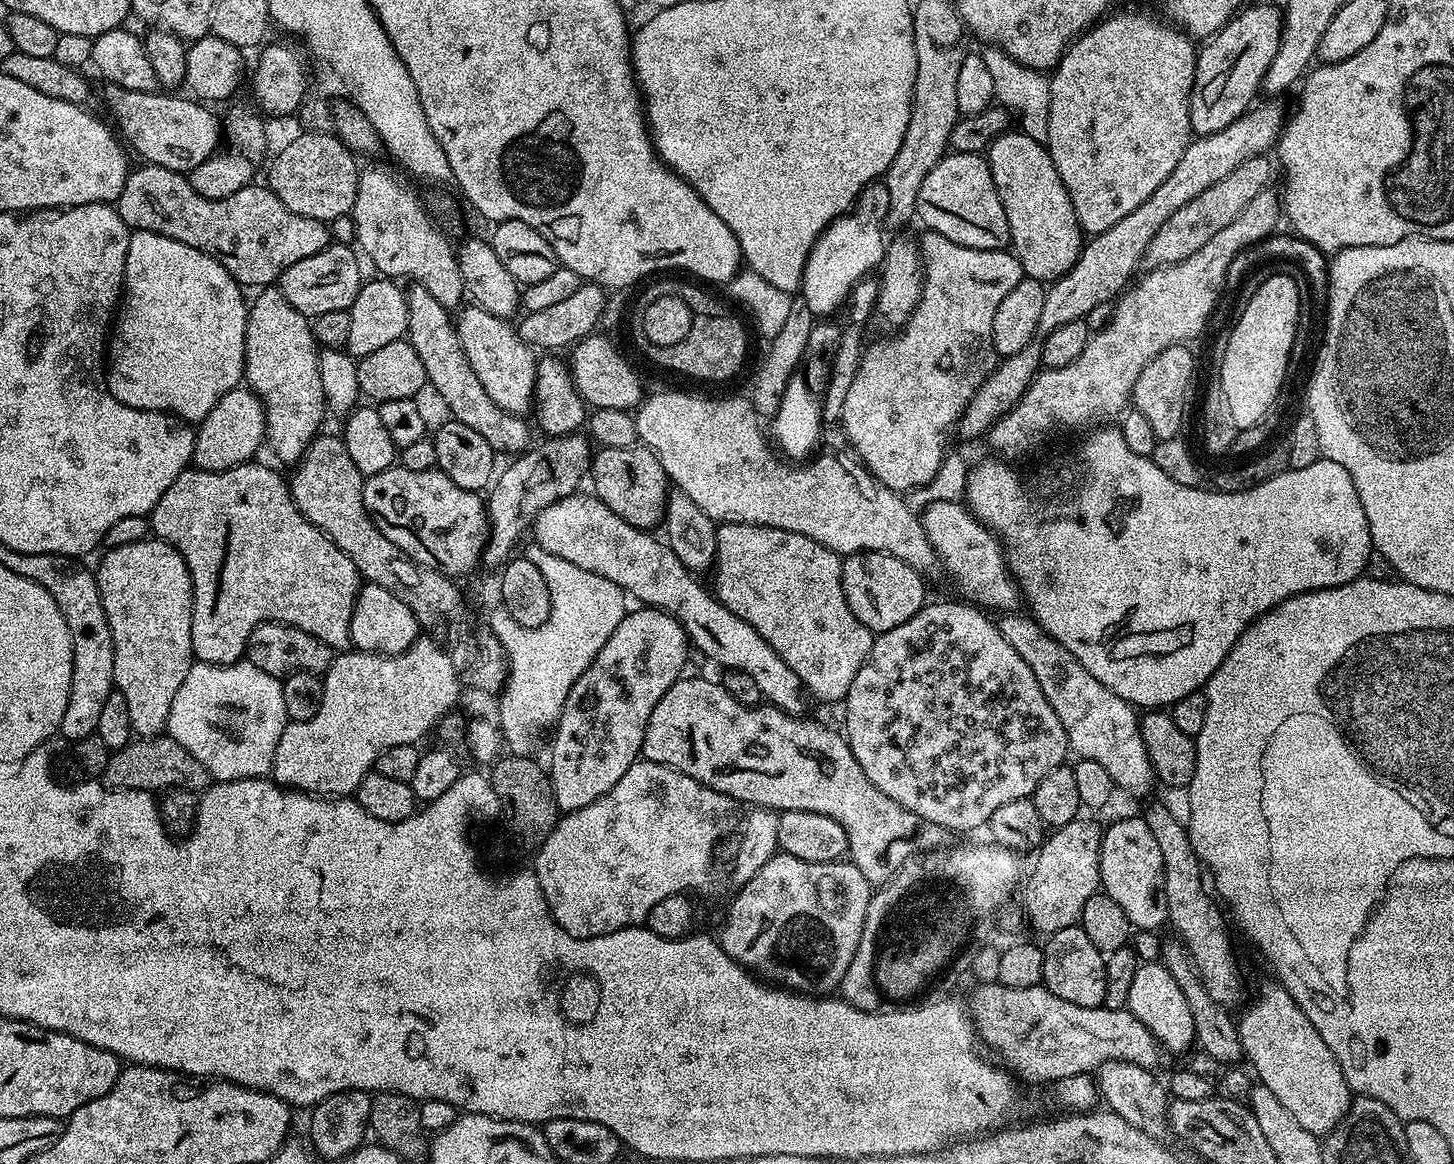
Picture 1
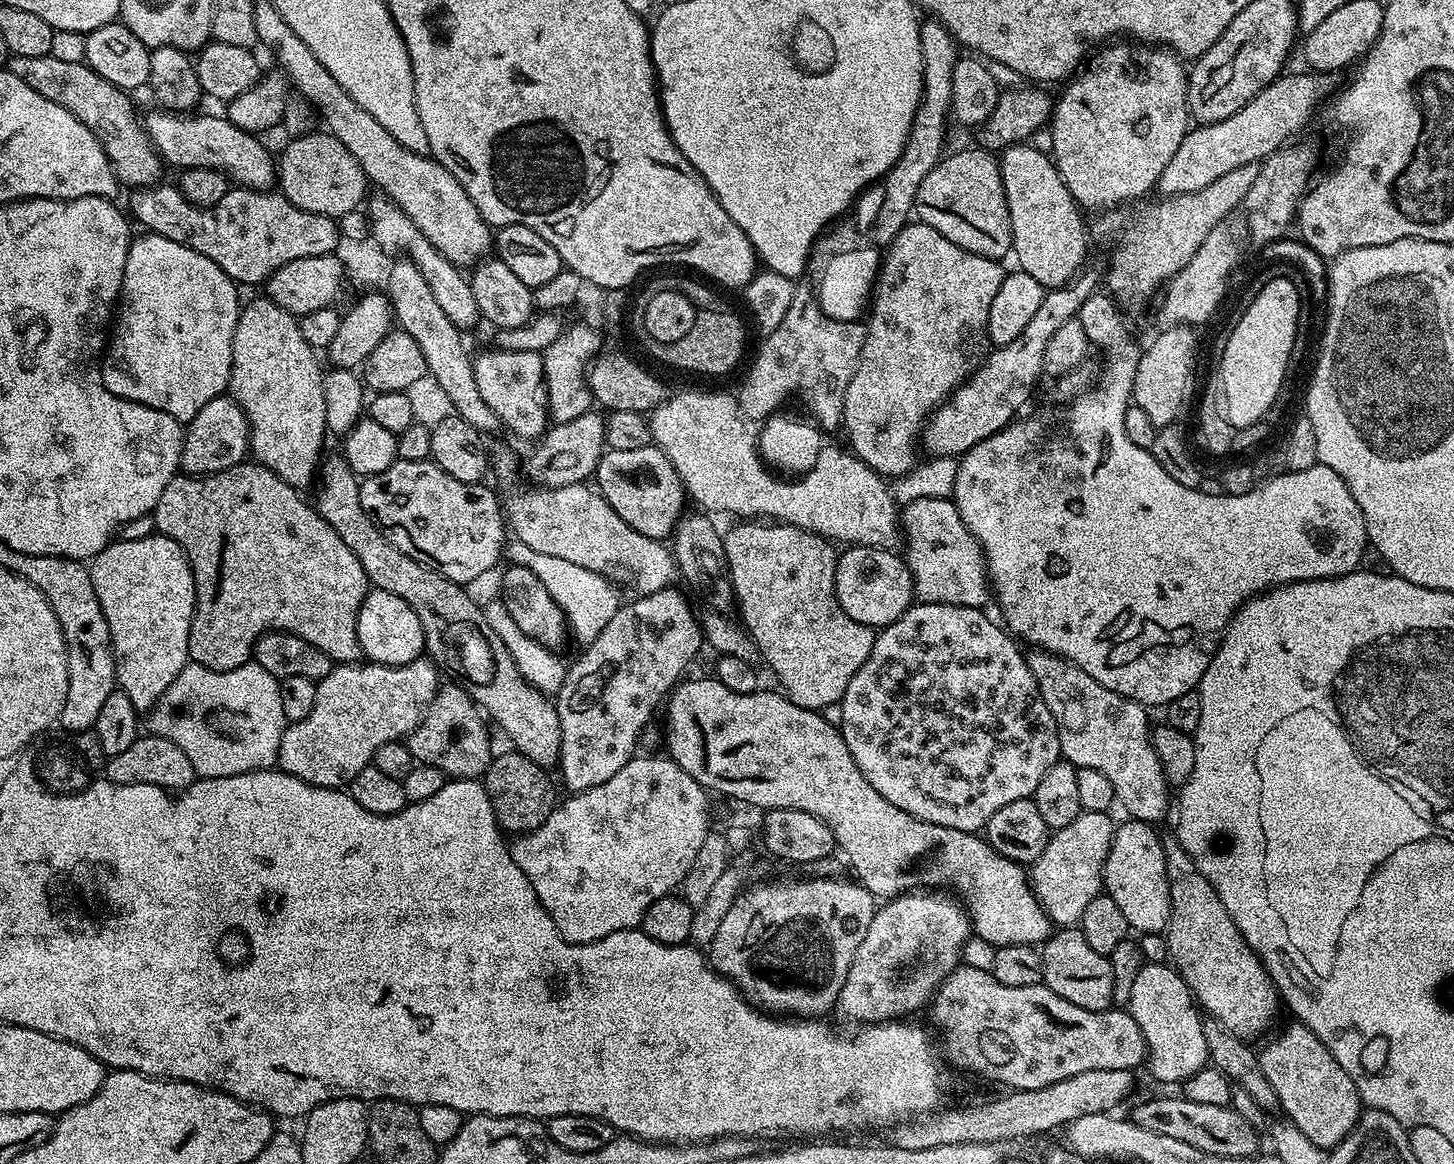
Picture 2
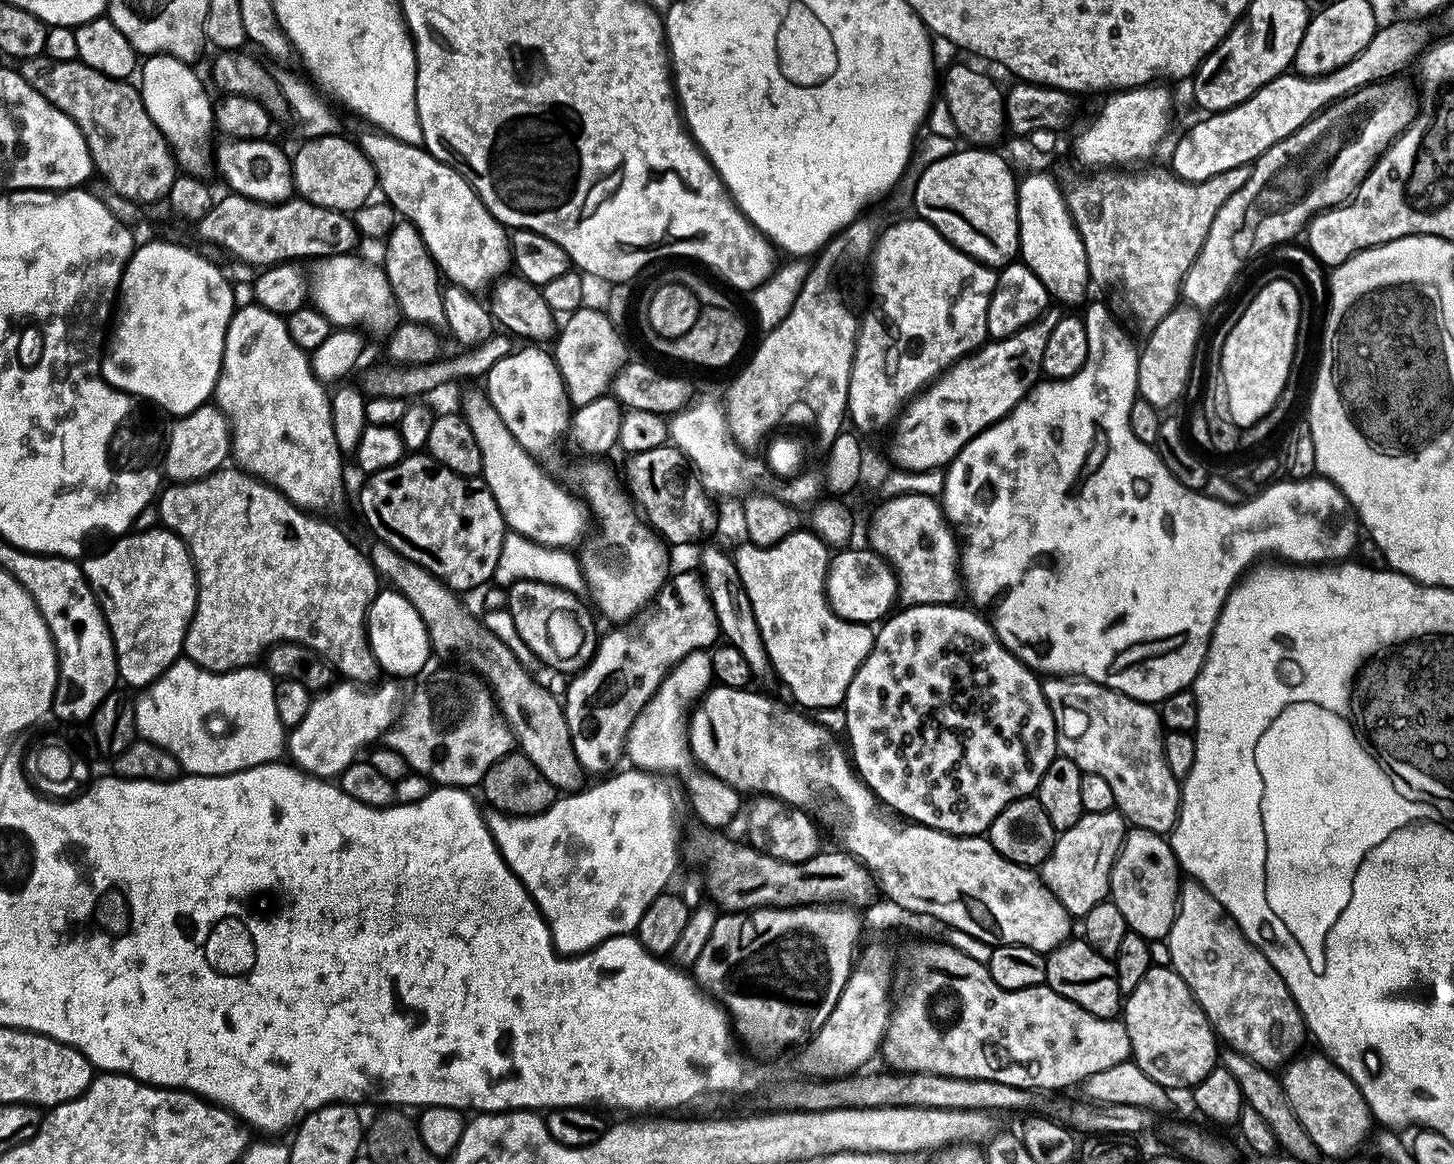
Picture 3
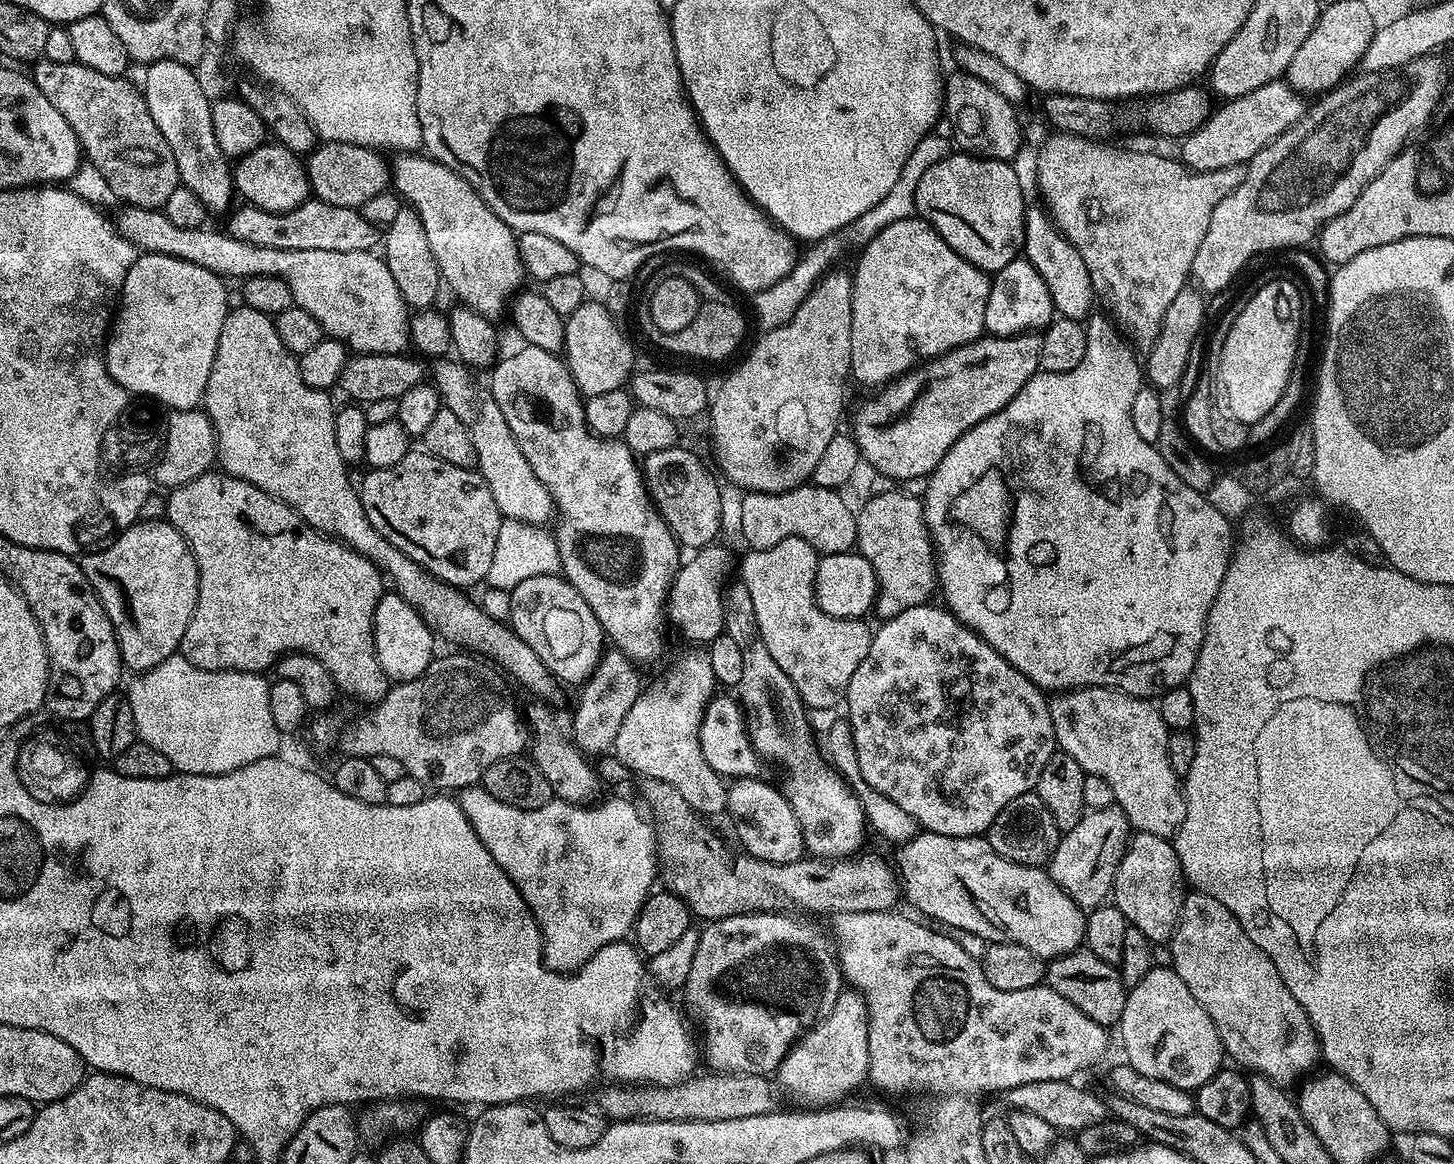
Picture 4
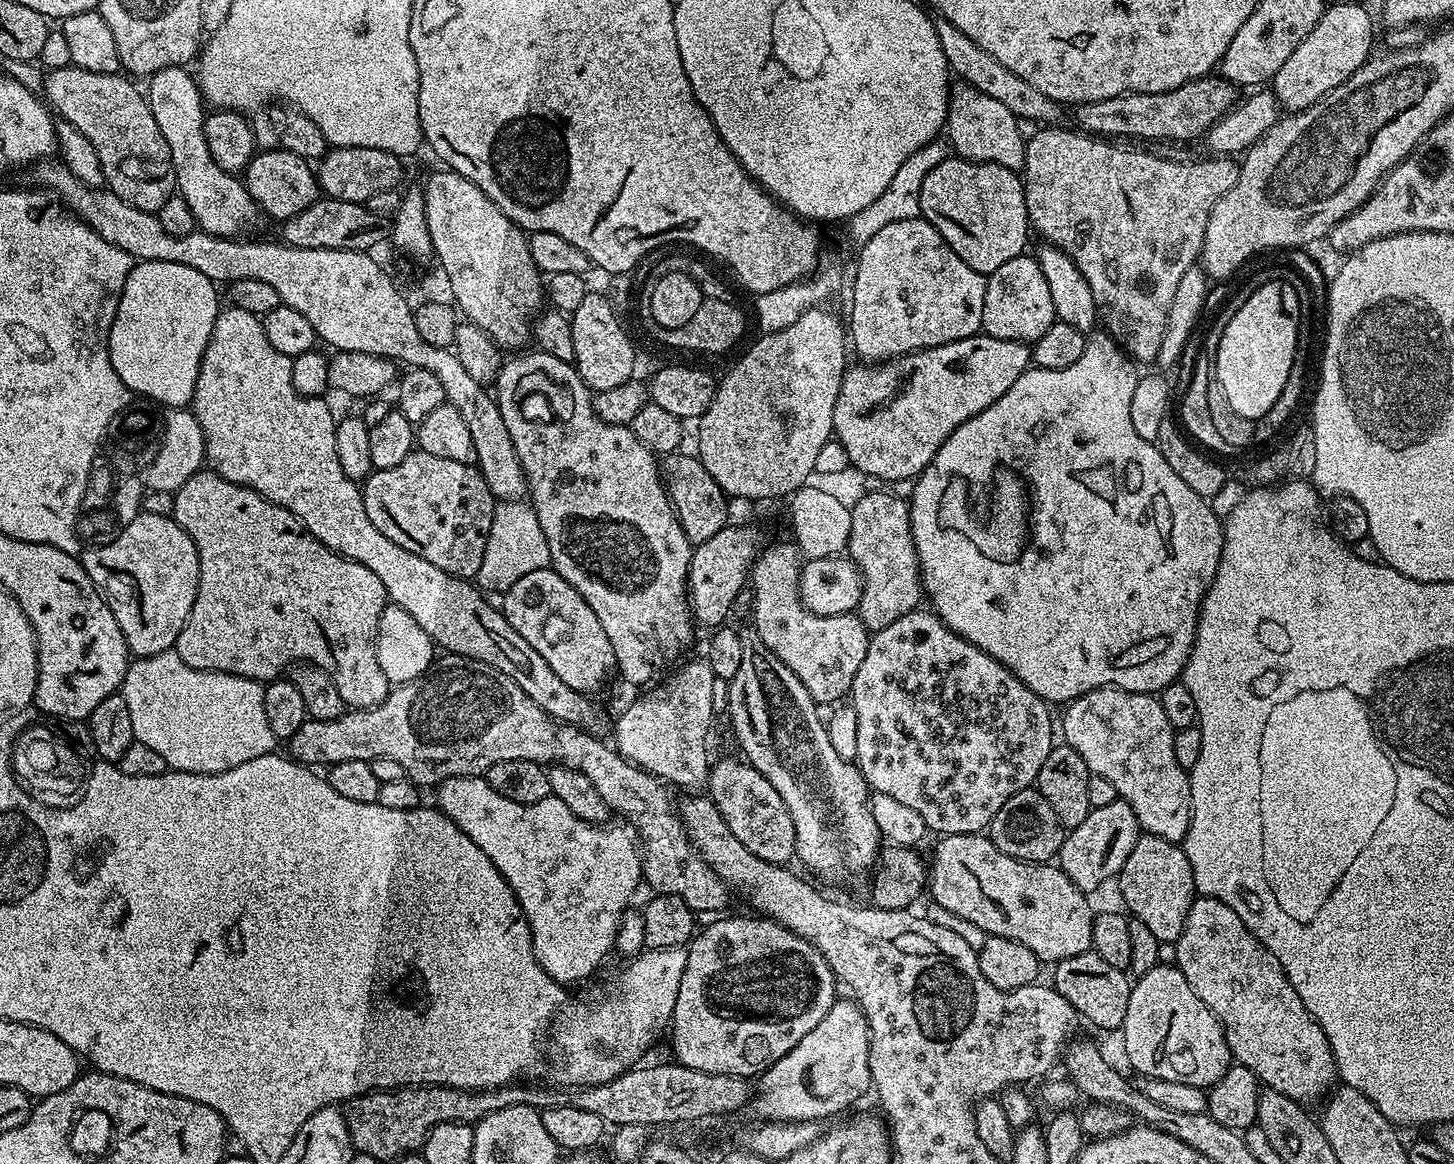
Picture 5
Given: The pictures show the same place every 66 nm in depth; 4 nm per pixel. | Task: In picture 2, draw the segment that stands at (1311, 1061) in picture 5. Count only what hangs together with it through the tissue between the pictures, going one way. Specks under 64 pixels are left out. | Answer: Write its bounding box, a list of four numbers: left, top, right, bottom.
[1164,840,1282,1041]

